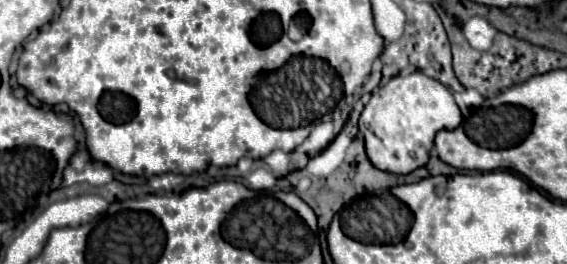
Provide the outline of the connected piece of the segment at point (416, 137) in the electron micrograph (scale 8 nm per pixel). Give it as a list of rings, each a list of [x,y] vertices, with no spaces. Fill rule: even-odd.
[[[403,73],[403,75],[395,75],[387,85],[377,87],[373,91],[371,101],[365,105],[359,117],[359,131],[365,137],[367,157],[377,169],[397,173],[397,175],[407,175],[413,169],[423,167],[427,163],[435,133],[441,129],[455,129],[459,123],[461,123],[461,111],[453,99],[453,93],[445,85],[421,73]]]

